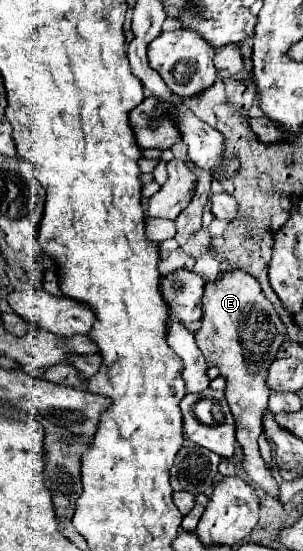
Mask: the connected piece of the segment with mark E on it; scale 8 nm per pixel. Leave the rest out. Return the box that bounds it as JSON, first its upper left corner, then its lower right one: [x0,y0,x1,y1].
[195,267,287,495]

